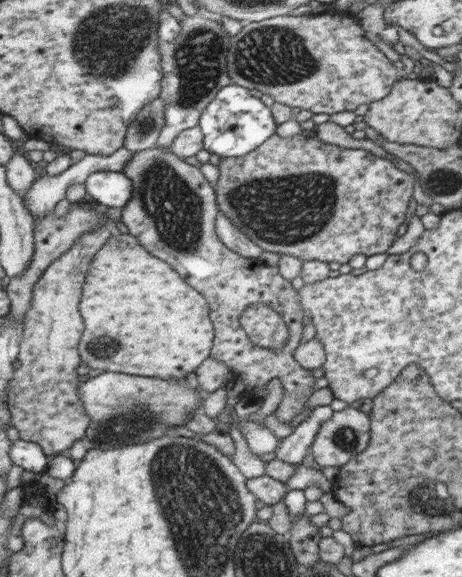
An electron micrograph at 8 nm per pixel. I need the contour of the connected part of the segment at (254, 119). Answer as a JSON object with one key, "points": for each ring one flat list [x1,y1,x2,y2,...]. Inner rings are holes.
{"points":[[234,83,220,88,216,96,204,108,197,124,203,134,203,148,219,157,246,155,262,145,276,133,277,122,270,107,260,98,250,95,249,89]]}

